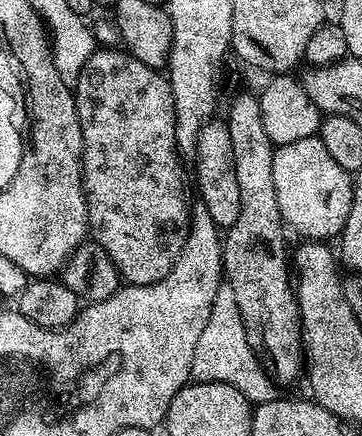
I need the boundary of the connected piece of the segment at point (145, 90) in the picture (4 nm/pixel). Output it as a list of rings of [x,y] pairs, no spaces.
[[[99,47],[81,67],[73,92],[83,136],[83,193],[87,197],[90,240],[96,241],[105,255],[113,259],[126,284],[157,283],[157,279],[169,275],[191,232],[191,209],[183,186],[183,169],[179,166],[181,153],[175,144],[171,85],[160,70],[150,69],[122,48]]]

